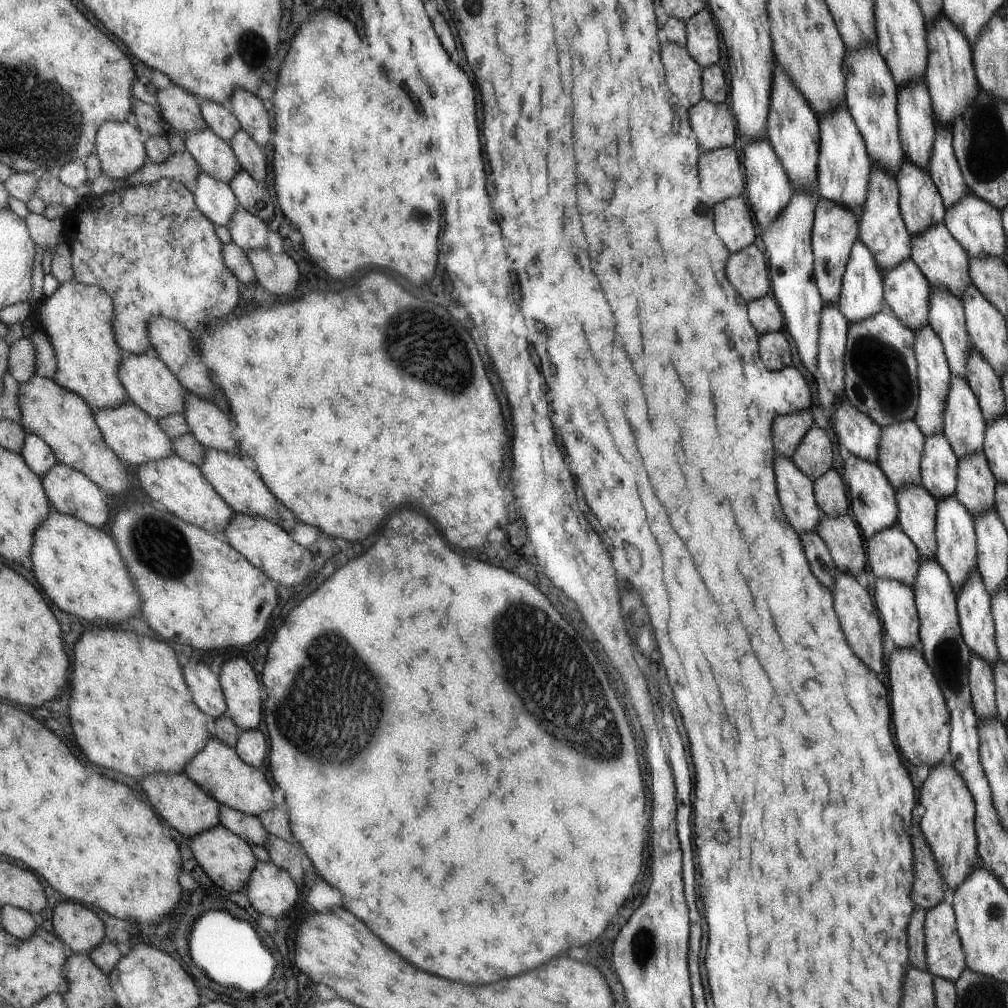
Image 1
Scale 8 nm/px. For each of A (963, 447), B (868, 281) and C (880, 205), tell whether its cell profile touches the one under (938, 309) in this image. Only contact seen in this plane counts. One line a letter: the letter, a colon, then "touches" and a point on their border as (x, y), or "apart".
A: touches (957, 376)
B: apart
C: apart

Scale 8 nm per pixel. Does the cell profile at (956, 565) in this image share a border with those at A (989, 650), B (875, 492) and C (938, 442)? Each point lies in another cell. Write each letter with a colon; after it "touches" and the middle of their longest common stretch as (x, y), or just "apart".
A: touches (965, 580)
B: apart
C: touches (944, 497)

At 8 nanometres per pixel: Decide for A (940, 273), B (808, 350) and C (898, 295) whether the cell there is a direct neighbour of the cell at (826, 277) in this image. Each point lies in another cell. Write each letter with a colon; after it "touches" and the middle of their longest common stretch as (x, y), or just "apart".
A: apart
B: touches (813, 257)
C: apart

